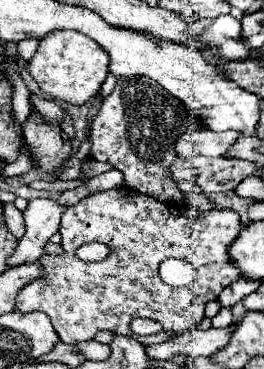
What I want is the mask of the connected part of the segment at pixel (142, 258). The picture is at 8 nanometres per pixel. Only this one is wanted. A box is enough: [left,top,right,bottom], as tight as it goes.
[17,186,241,346]

